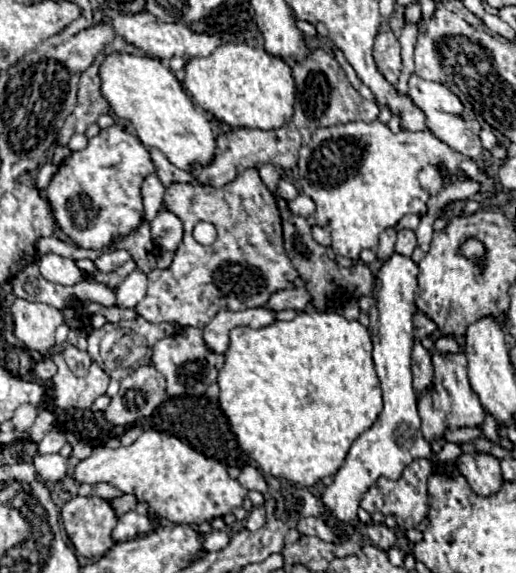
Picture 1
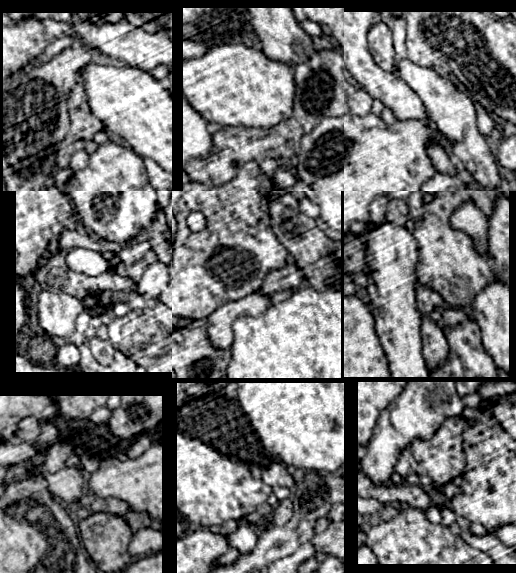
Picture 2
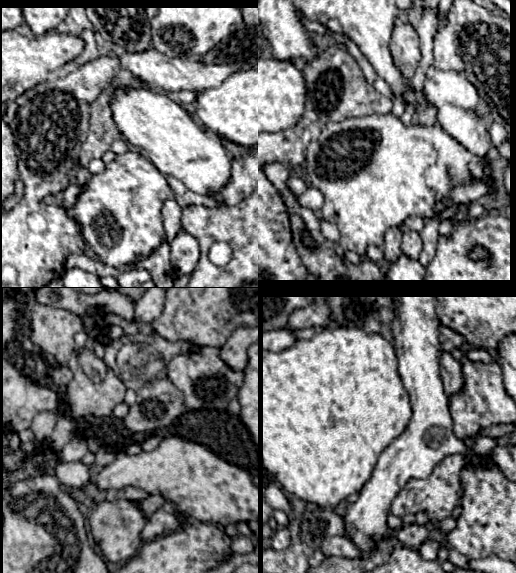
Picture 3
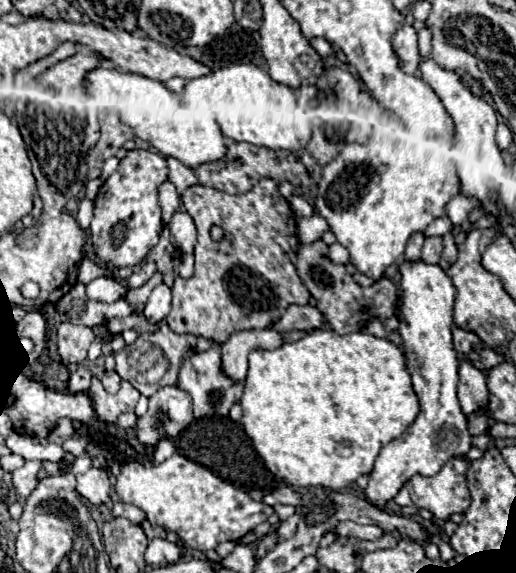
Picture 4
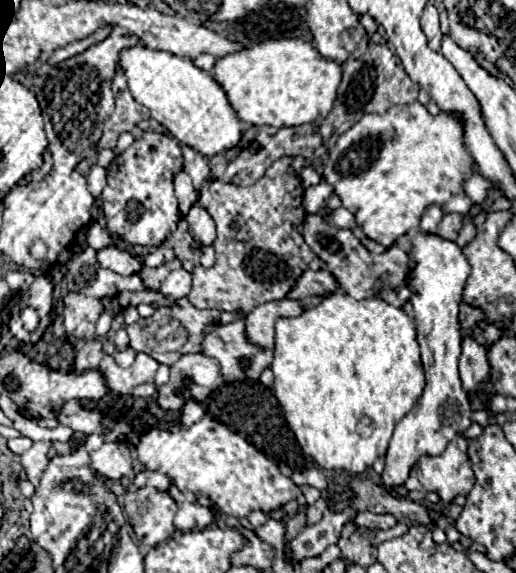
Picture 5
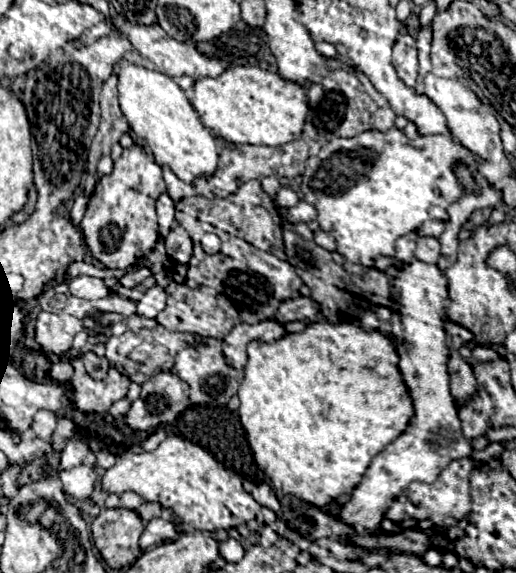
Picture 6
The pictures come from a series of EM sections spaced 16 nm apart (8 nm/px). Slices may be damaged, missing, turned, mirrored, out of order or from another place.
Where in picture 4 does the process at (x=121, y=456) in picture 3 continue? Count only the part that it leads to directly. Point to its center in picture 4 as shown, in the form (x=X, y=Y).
(x=178, y=496)

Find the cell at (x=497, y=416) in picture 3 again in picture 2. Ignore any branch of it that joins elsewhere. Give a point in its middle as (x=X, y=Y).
(x=469, y=365)

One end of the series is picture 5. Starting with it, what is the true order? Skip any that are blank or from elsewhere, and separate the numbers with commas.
5, 4, 2, 6, 1, 3

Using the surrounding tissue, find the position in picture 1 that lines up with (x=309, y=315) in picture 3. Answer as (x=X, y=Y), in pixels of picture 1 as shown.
(x=291, y=298)

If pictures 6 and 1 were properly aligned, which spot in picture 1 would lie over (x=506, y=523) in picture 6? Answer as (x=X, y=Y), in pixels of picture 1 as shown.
(x=461, y=531)

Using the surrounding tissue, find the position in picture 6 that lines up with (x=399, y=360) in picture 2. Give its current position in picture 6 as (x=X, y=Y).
(x=424, y=397)

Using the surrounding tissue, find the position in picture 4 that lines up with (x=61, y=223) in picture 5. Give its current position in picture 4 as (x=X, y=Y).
(x=52, y=266)

